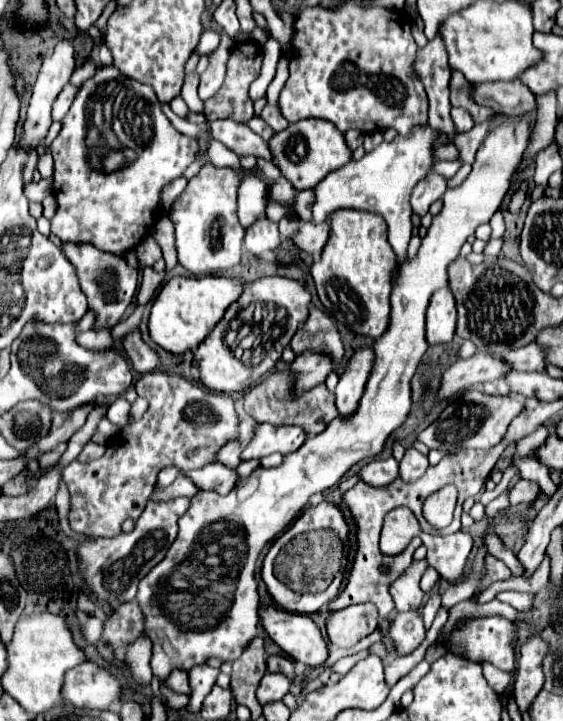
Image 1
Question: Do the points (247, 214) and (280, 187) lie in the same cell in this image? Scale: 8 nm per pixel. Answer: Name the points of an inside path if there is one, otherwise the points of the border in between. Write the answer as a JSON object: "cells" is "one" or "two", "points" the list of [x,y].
{"cells":"two","points":[[245,175],[254,175],[263,180],[267,190],[269,190],[268,194],[270,197]]}

